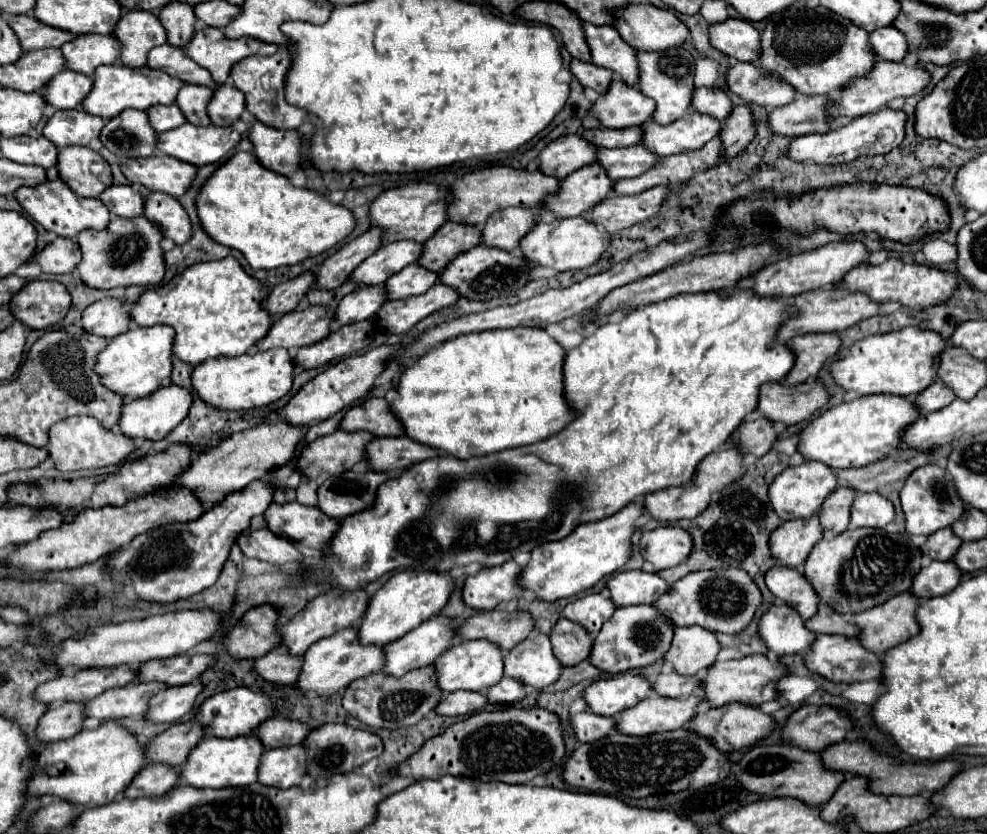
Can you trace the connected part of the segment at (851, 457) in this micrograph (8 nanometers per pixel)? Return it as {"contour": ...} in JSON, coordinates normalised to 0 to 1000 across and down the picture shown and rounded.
{"contour":[[[882,472],[864,482],[854,482],[828,499],[812,520],[807,540],[818,552],[830,552],[846,564],[870,561],[901,547],[911,537],[913,518],[933,499],[933,492],[915,475]]]}

